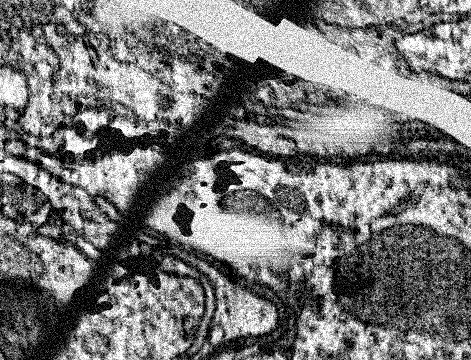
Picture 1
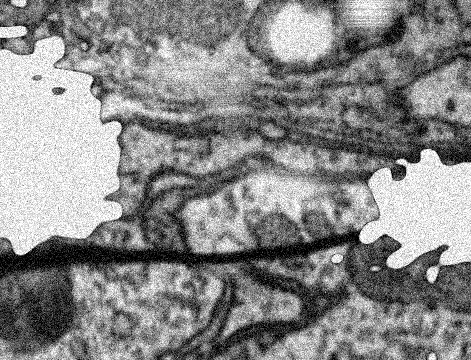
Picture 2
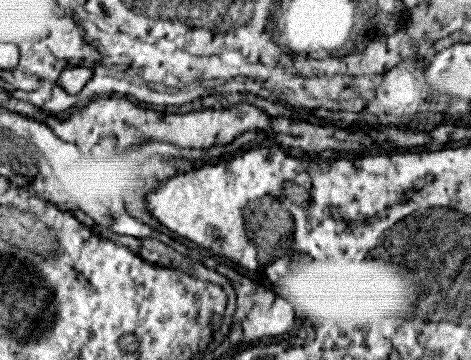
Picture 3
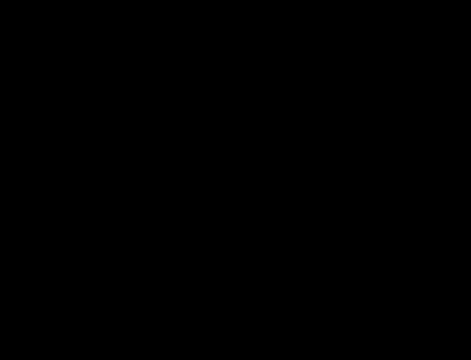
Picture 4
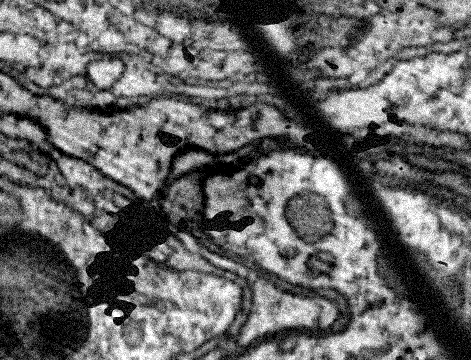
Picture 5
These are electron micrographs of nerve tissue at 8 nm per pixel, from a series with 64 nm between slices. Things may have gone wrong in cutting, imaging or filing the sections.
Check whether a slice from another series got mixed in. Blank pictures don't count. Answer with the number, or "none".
none

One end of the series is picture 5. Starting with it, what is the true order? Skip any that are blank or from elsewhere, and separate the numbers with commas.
5, 2, 1, 3

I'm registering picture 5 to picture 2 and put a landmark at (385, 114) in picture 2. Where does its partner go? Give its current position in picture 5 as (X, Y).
(355, 113)

